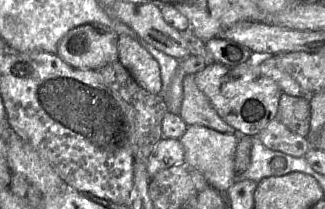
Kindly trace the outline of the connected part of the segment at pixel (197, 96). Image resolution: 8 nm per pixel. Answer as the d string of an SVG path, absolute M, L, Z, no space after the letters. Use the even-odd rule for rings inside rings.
M186 74L183 79L183 101L179 115L187 125L201 125L223 133L235 133L199 89L194 74Z

